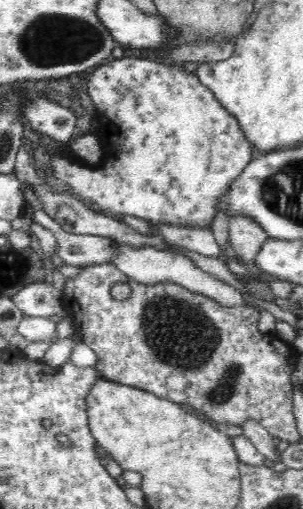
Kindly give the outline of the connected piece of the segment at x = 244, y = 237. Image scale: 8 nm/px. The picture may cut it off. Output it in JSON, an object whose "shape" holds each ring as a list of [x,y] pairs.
{"shape":[[[241,214],[233,216],[228,226],[229,243],[237,257],[246,264],[253,264],[255,256],[268,238],[267,232],[253,218]]]}

